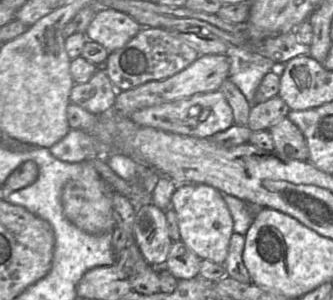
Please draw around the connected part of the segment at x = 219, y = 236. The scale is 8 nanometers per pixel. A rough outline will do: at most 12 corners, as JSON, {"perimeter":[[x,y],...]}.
{"perimeter":[[179,185],[171,207],[180,240],[224,265],[234,222],[223,194]]}

